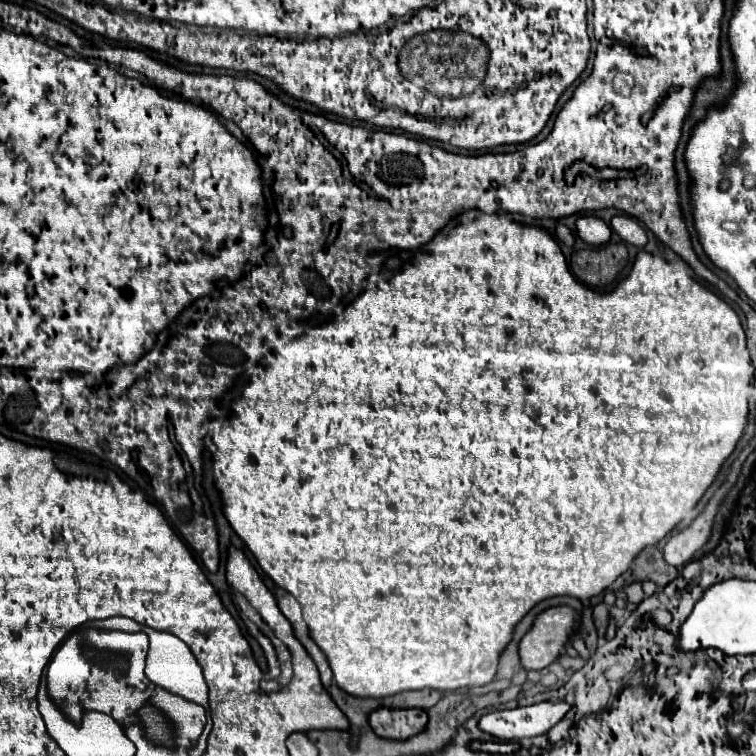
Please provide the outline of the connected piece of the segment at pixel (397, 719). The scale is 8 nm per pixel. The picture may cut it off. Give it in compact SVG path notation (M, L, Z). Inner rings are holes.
M380 708L370 714L372 730L382 738L392 738L392 740L406 740L422 732L426 724L428 724L428 714L422 708L410 708L410 710Z

